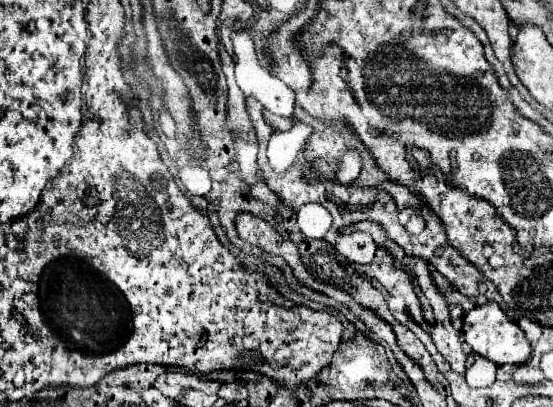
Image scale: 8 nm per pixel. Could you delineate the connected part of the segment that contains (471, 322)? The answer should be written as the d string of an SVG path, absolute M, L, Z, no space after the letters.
M486 302L482 306L472 308L464 316L462 334L464 334L464 342L472 348L474 354L492 360L498 366L502 366L502 364L524 364L532 352L530 342L526 340L524 332L500 310L500 306L496 302Z

